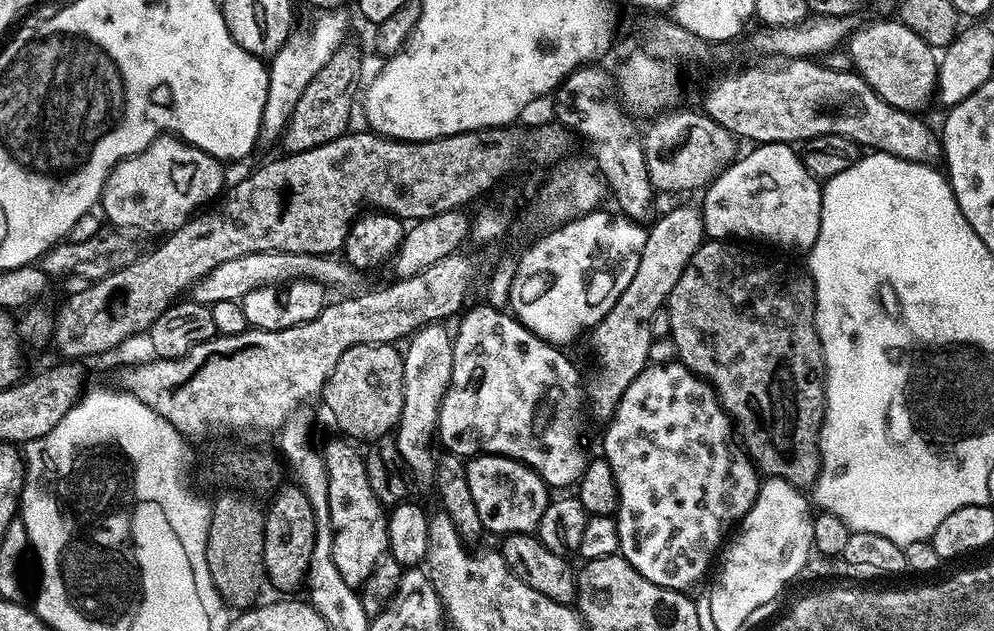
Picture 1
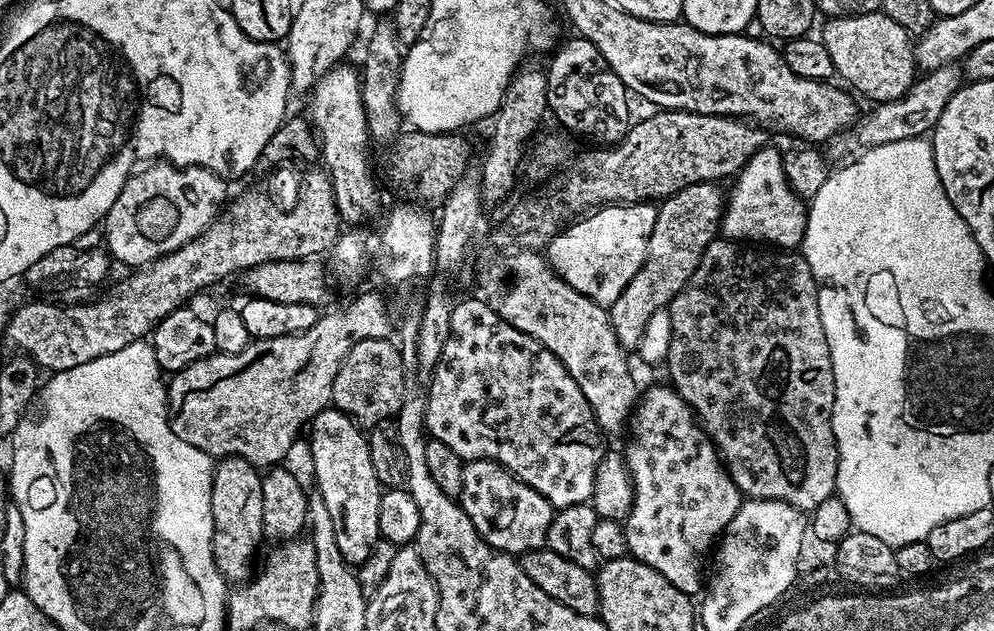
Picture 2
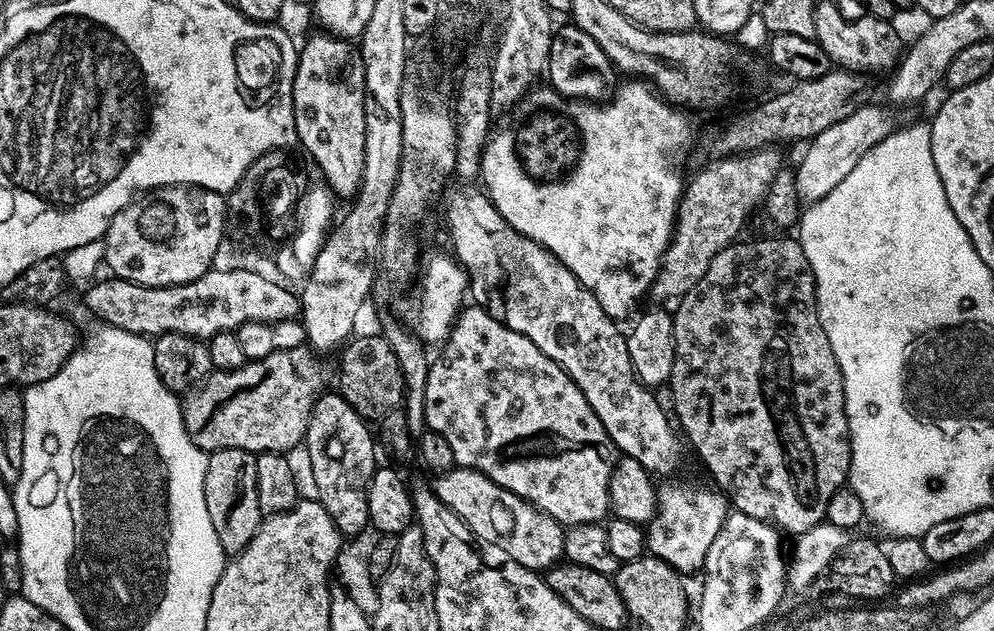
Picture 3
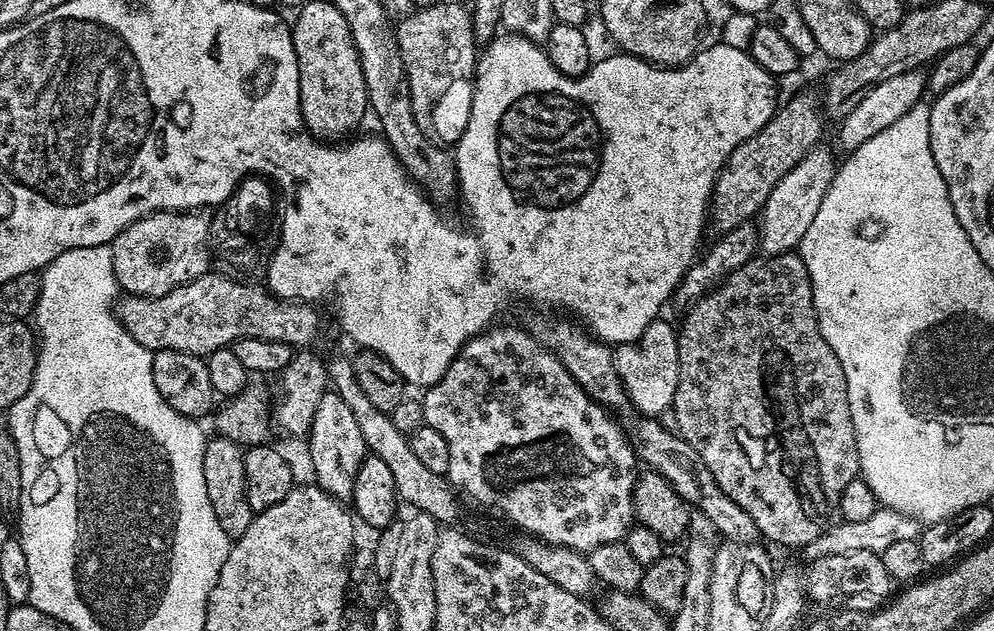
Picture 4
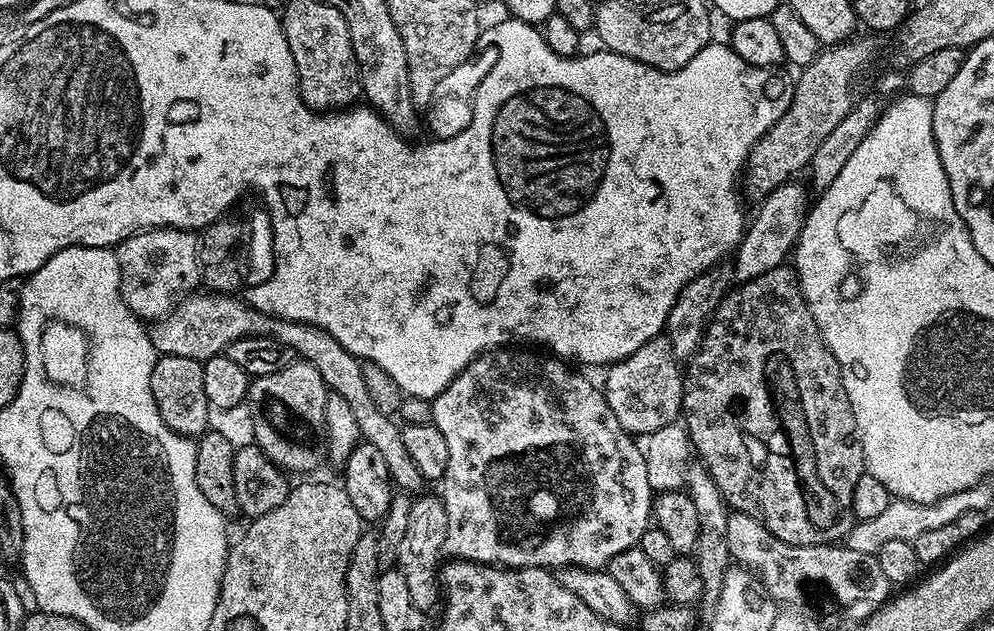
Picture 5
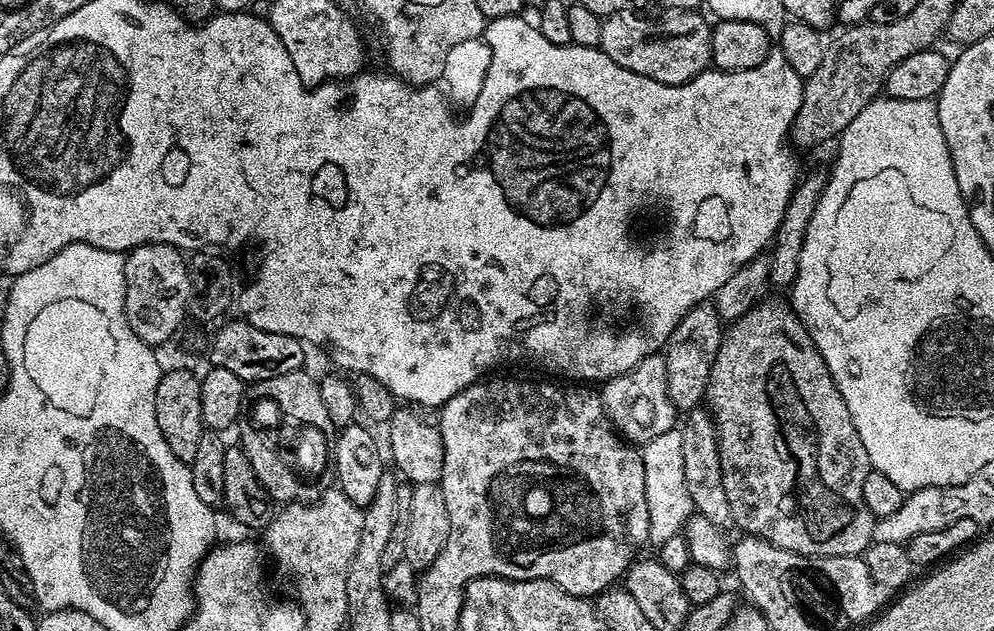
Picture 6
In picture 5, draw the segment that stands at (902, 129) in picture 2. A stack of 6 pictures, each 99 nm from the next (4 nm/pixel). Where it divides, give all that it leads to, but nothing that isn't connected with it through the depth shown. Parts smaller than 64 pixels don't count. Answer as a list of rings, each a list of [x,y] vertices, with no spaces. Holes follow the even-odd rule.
[[[789,180],[780,185],[759,203],[759,208],[749,226],[745,229],[745,234],[740,244],[737,245],[733,259],[733,277],[737,283],[752,281],[767,270],[777,268],[785,263],[788,255],[793,251],[797,240],[800,237],[800,230],[804,224],[804,218],[808,209],[806,202],[805,188]]]

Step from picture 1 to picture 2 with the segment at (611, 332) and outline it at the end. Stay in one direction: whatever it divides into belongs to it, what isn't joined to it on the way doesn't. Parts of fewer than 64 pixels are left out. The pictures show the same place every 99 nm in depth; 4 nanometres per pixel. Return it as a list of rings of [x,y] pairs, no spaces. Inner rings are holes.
[[[716,182],[686,186],[657,207],[654,230],[648,243],[648,257],[642,262],[638,274],[630,278],[622,294],[618,294],[616,301],[608,308],[614,334],[625,349],[635,350],[638,342],[642,342],[642,330],[646,330],[646,322],[650,322],[658,310],[667,308],[686,286],[686,282],[690,282],[702,254],[717,239],[726,199],[720,188],[721,185]]]

